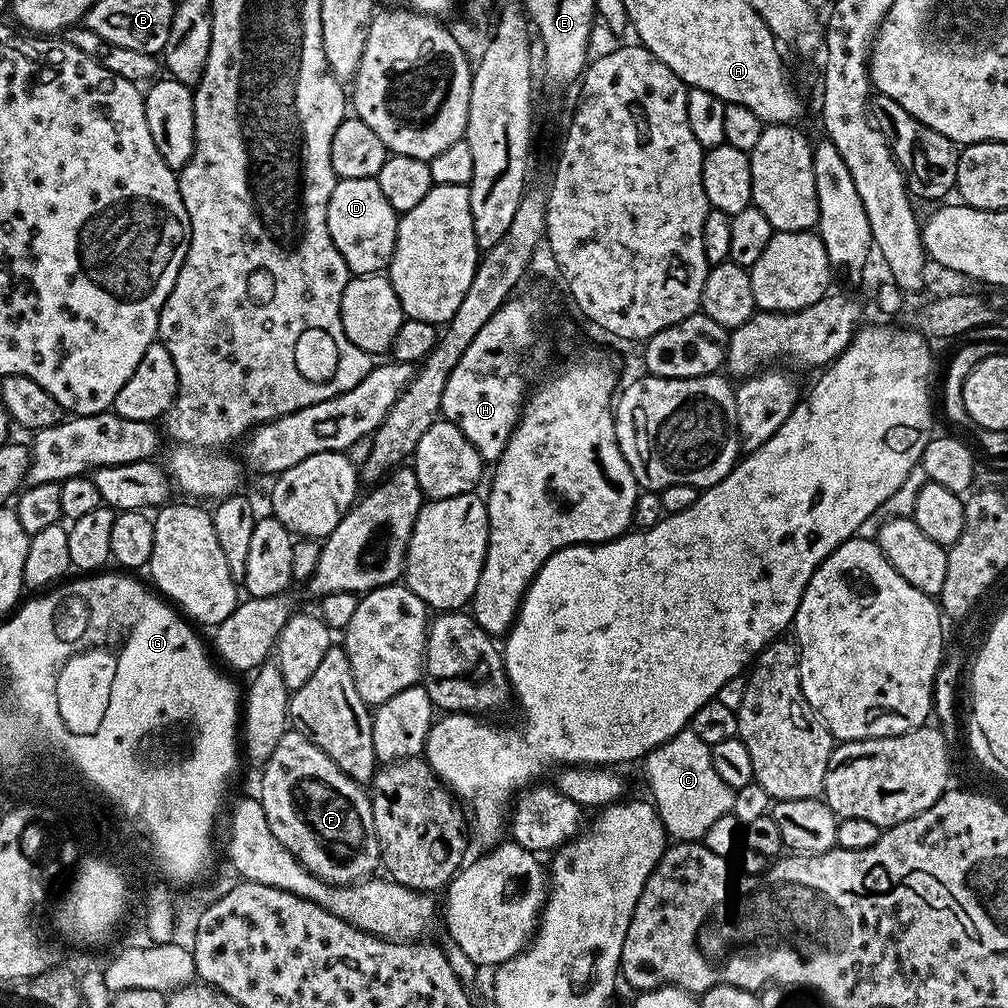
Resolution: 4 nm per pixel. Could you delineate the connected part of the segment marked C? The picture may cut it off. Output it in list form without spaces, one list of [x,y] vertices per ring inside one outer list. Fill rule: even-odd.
[[[685,730],[674,734],[674,738],[662,742],[643,757],[644,776],[652,791],[651,803],[656,805],[664,831],[673,841],[703,841],[707,828],[732,811],[735,791],[718,778],[714,762],[710,762],[711,753],[712,745],[702,742],[702,738],[691,730]]]

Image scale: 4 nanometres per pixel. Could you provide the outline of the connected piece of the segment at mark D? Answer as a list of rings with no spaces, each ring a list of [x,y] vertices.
[[[370,178],[337,179],[330,194],[330,206],[326,210],[326,222],[330,238],[342,254],[352,276],[375,276],[383,273],[392,263],[396,249],[396,225],[398,213],[382,194],[382,186]]]

